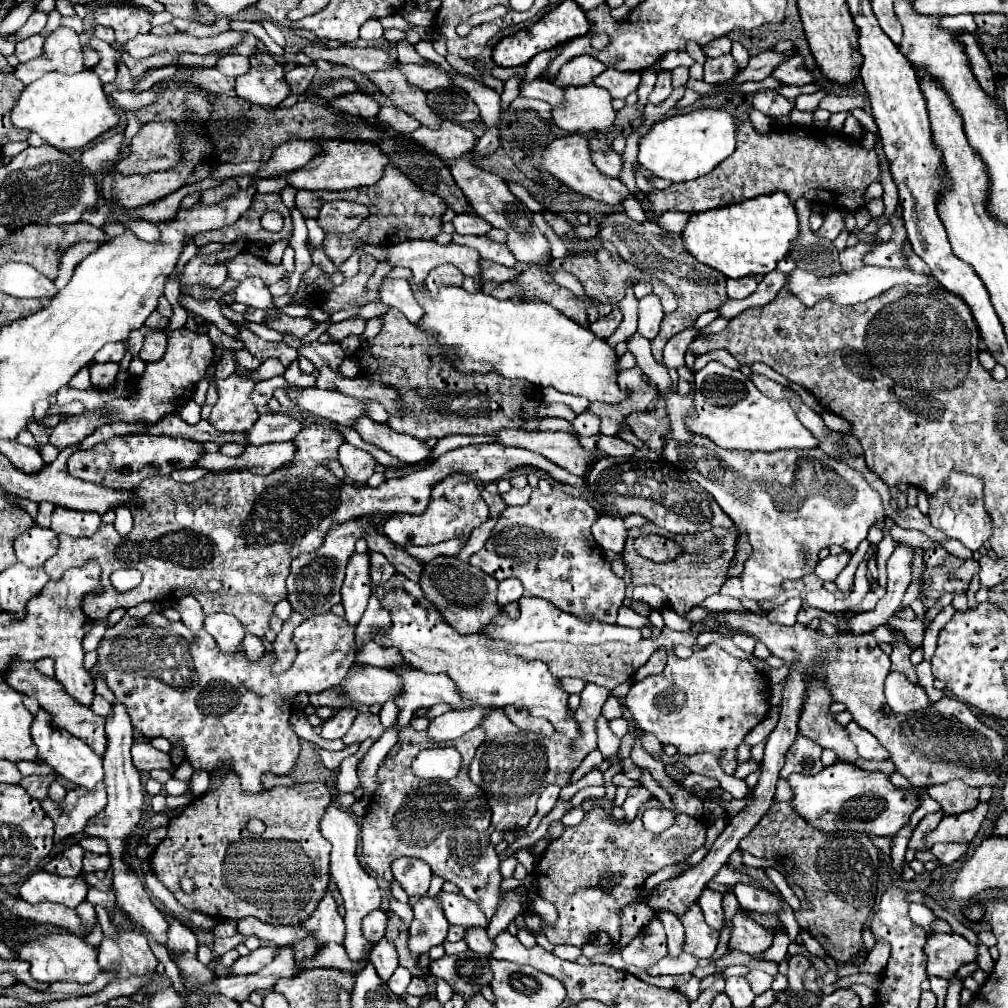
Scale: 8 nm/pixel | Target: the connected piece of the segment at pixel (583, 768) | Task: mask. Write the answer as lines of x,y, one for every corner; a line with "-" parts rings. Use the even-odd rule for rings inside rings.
595,749
595,751
591,751
585,759
583,759
583,763
571,773
571,779
569,779
569,783
577,783
585,773
589,773
595,765
599,765
603,761
603,755
601,755
601,751
599,749

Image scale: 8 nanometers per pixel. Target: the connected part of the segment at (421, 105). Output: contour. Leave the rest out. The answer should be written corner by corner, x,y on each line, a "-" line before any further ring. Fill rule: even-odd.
389,69
389,71
381,71
381,73
371,73
369,79
381,89
381,93
385,97
389,97
401,111
405,111
407,115
415,117
417,121
421,121
425,127
429,129
439,129
441,125
441,117
437,117
427,101
425,101
425,91
417,89
415,85
409,85
407,77
399,71
399,69

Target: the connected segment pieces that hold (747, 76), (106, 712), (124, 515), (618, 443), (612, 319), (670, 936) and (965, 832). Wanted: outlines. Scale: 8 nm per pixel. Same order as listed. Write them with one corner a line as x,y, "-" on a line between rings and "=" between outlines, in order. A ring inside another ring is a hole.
765,51
761,55
755,55
749,59
749,65
747,69
743,69
735,79
733,83
743,83
743,81
763,81
765,77
771,75
773,67
777,63
783,63
785,57
791,57
795,55
797,51
785,51
785,53
775,53
775,51
=
95,695
91,709
93,709
97,715
101,715
101,717
109,717
109,715
111,715
111,705
107,705
107,701
105,701
101,695
=
117,507
115,513
117,513
117,519
115,519
115,523
113,523
115,529
117,529
121,535
127,535
127,533
131,531
131,527
133,527
133,517
131,517
129,509
=
600,434
597,448
603,452
604,455
612,457
629,457
637,450
631,443
625,442
618,436
607,436
=
615,309
611,311
607,317
601,317
599,321
595,321
589,329
599,337
599,339
607,339
609,335
613,335
613,331
619,327
621,323
621,313
=
659,911
657,919
663,923
665,933
667,933
667,941
669,941
669,955
677,957
683,953
683,941
685,941
685,933
683,933
683,925
681,921
671,913
671,911
=
979,803
977,809
969,813
959,813
957,817
947,815
937,829
925,835
925,845
931,849
935,843
969,843
977,835
985,815
987,803

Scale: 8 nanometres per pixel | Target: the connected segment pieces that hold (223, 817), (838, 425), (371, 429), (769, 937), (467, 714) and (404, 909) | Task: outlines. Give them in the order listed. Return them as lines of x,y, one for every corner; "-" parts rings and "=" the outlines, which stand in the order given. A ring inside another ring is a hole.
229,773
225,779
223,779
223,785
217,789
217,791
207,791
205,795
193,799
181,815
173,817
167,825
167,839
163,843
159,843
155,847
155,853
151,857
151,869
153,873
157,875
157,879
175,895
175,899
185,907
185,909
191,909
191,911
201,911
201,913
207,913
215,919
243,919
243,917
257,917
259,921
265,921
265,923
271,923
271,925
301,925
305,919
311,917
313,909
317,909
325,889
327,889
327,883
329,883
329,851
331,851
331,845
329,841
325,841
321,837
321,827
319,827
319,821
321,821
321,815
325,813
327,805
331,803
331,793
327,789
327,785
323,783
295,783
291,787
275,787
271,791
261,791
261,793
245,793
239,785
239,777
235,773
-
249,819
261,819
265,823
265,833
261,837
255,837
253,833
247,831
247,821
-
181,877
191,877
193,883
195,883
195,889
193,893
183,893
181,885
179,885
179,879
=
825,410
822,414
822,419
827,427
832,431
846,433
849,431
849,423
843,418
=
361,417
361,421
357,421
357,433
367,443
377,445
379,449
403,463
415,465
431,459
431,449
423,441
405,433
397,433
389,425
375,423
369,417
=
737,913
733,919
733,933
729,939
729,949
739,949
749,955
761,955
773,943
773,935
769,929
749,921
745,915
=
473,707
473,709
449,711
445,715
439,715
429,723
427,733
437,741
455,739
457,735
463,735
463,733
479,727
481,721
485,719
485,709
487,707
=
387,893
385,895
385,899
387,899
387,907
393,911
393,913
397,913
407,925
413,921
413,911
411,911
411,905
407,905
407,903
399,903
391,893

